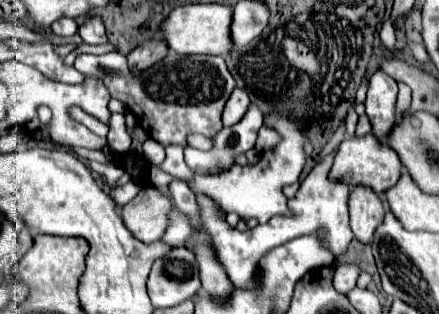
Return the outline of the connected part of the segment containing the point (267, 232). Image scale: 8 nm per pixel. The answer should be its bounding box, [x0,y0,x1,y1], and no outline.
[160,156,354,288]

